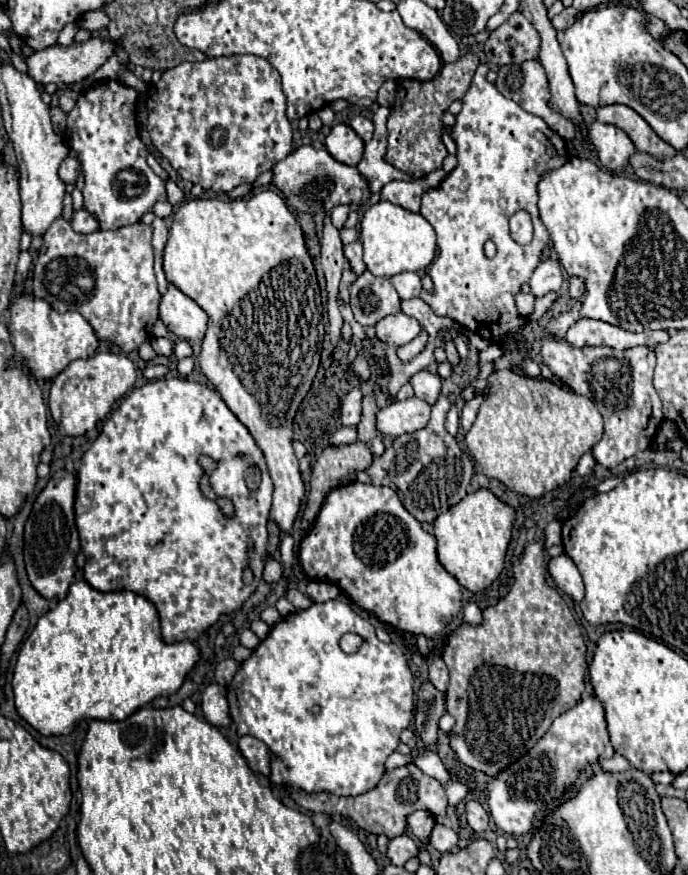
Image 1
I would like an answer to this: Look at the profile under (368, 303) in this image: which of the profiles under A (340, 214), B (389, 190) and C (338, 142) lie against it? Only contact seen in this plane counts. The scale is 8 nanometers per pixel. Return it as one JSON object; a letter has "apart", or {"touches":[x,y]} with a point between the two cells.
{"A":"apart","B":"apart","C":"apart"}

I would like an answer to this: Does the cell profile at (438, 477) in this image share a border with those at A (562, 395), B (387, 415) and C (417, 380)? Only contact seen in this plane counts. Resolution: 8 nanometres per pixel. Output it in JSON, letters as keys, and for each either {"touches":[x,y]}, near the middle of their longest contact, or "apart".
{"A":{"touches":[471,457]},"B":{"touches":[418,429]},"C":{"touches":[437,400]}}

